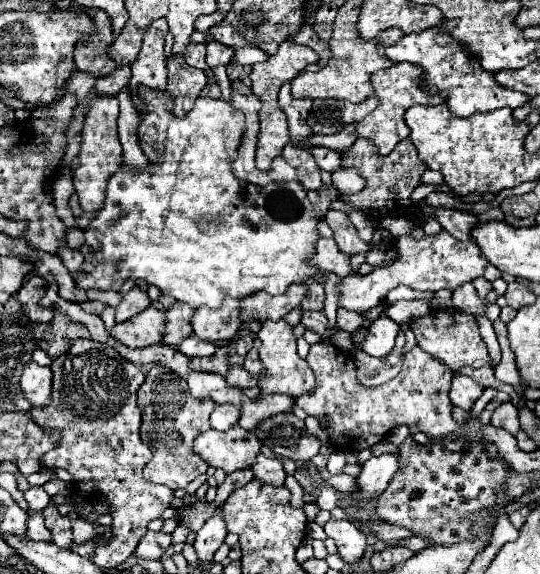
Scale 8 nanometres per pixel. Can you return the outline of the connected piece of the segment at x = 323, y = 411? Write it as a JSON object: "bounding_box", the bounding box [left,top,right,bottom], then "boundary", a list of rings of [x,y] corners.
{"bounding_box":[297,342,465,452],"boundary":[[[319,342],[311,346],[305,360],[317,378],[317,386],[315,392],[297,398],[297,406],[325,426],[325,432],[337,450],[359,452],[371,448],[373,444],[385,440],[387,434],[401,424],[417,424],[429,438],[445,438],[449,434],[463,434],[465,430],[465,424],[457,424],[451,418],[453,406],[449,400],[449,386],[453,372],[419,346],[405,354],[401,372],[377,388],[361,386],[355,378],[353,362],[347,360],[347,354],[333,344]]]}

